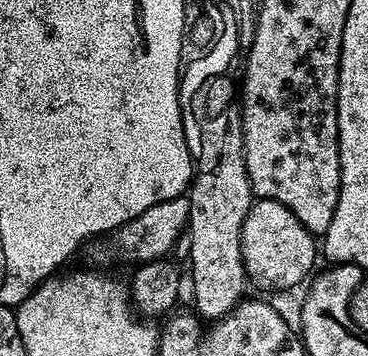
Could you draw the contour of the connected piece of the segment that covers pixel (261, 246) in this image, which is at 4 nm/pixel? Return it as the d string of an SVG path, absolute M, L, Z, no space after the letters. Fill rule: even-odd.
M270 198L254 201L243 222L241 243L246 279L261 290L289 290L301 281L304 283L314 273L317 254L319 258L318 239L309 233L291 208Z

